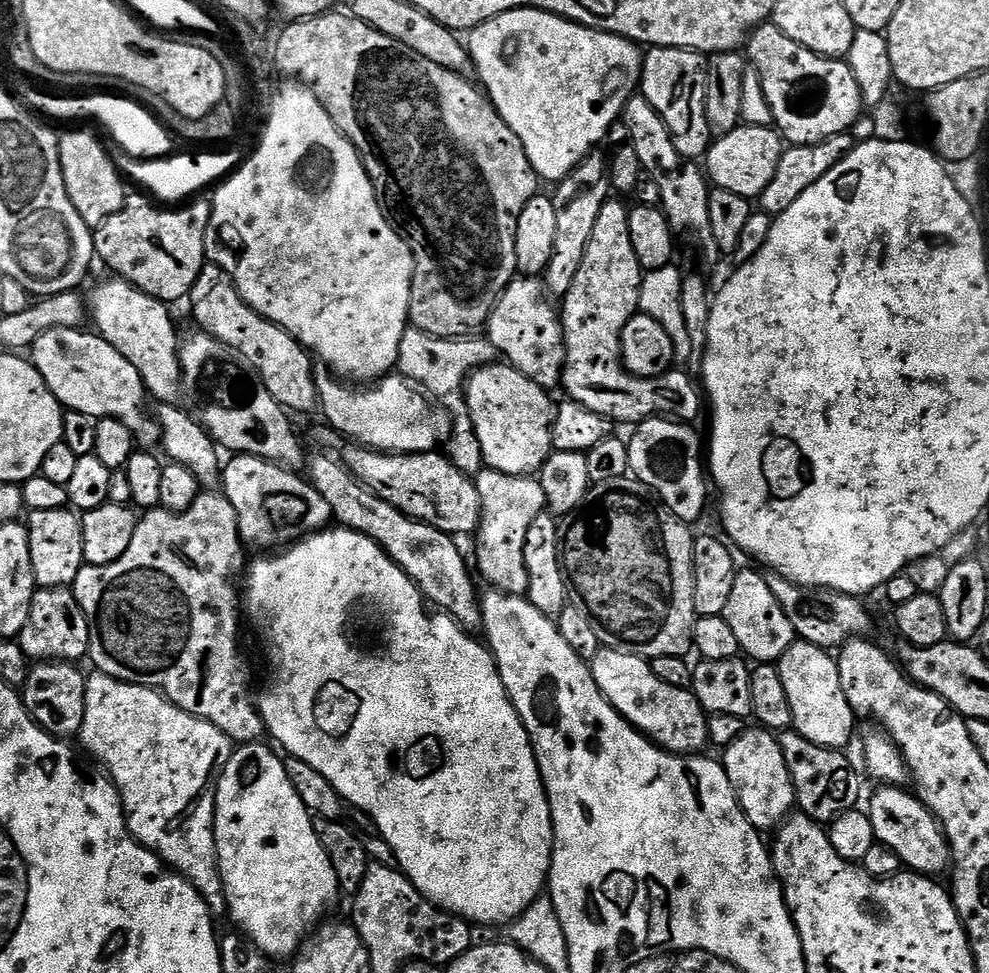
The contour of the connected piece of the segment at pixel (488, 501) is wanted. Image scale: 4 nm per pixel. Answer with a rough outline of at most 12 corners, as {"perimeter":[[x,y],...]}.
{"perimeter":[[475,473],[475,571],[528,591],[526,534],[545,511],[535,475]]}

